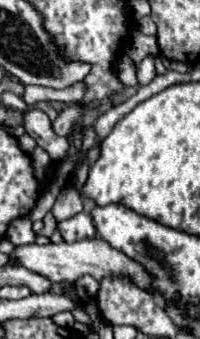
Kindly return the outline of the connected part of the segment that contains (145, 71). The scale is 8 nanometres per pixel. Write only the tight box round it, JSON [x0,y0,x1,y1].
[137,56,155,86]

